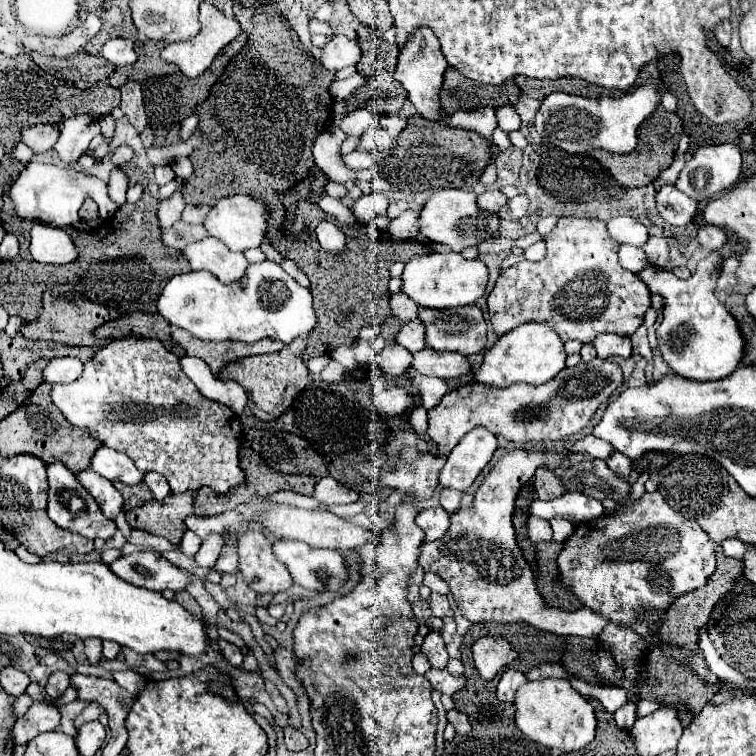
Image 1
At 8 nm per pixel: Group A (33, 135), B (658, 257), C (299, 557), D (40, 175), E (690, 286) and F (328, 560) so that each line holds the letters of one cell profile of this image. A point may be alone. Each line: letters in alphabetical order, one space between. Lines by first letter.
A
B
C F
D
E

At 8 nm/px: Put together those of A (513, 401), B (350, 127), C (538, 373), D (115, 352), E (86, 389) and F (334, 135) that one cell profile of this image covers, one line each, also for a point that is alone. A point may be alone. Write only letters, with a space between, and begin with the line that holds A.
A
B
C
D E
F

